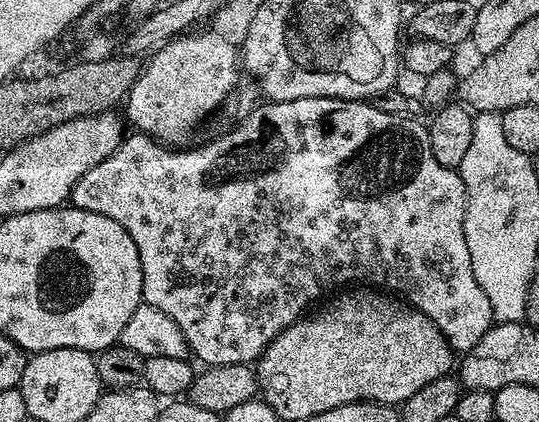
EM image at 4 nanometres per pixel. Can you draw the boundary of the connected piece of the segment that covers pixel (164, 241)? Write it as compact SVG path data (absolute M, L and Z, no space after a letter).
M299 98L262 103L254 107L240 124L214 140L200 144L198 148L171 148L144 134L129 134L110 156L99 162L99 166L91 166L91 170L75 182L71 204L74 208L91 210L111 218L111 222L119 222L119 226L131 234L131 242L135 242L135 250L139 250L143 270L142 301L155 306L155 310L163 310L163 314L167 314L167 318L183 330L190 353L194 357L197 355L202 365L252 365L261 359L278 334L306 315L305 307L315 303L321 292L352 285L349 284L352 280L366 280L369 283L366 285L388 290L412 304L427 314L435 326L439 326L454 353L464 354L470 352L479 338L483 338L483 334L493 327L493 307L487 294L483 294L483 286L475 282L475 270L471 270L471 250L467 250L465 237L465 203L469 195L465 192L463 178L458 169L439 166L435 154L431 154L428 127L419 121L407 116L383 114L383 110L363 100Z

